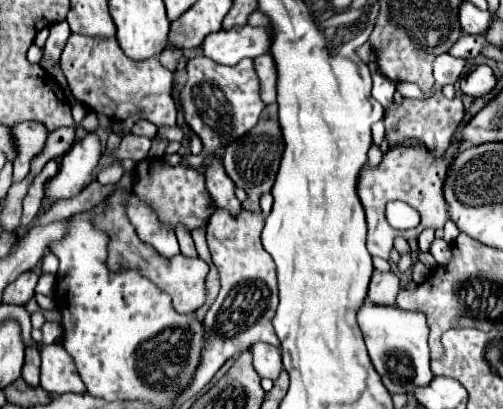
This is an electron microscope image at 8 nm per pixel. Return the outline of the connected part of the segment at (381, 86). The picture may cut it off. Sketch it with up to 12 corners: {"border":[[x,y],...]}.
{"border":[[375,52],[369,62],[373,74],[373,98],[387,112],[395,82],[389,82],[377,68]]}

